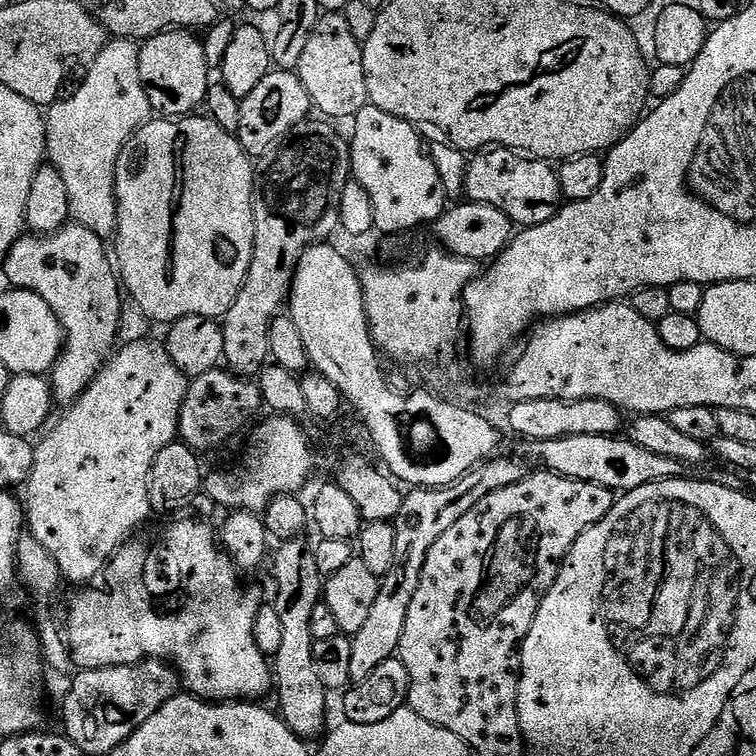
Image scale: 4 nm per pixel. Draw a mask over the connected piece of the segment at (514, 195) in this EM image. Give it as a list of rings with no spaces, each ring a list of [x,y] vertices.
[[[493,147],[491,150],[481,151],[467,161],[464,169],[464,196],[474,202],[482,202],[486,206],[498,206],[506,218],[510,218],[513,225],[533,228],[535,224],[550,222],[562,207],[560,194],[560,177],[557,169],[547,160],[529,158],[511,148]]]

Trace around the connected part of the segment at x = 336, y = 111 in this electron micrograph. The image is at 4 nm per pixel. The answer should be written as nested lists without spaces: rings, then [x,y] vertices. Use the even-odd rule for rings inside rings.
[[[326,12],[321,15],[302,49],[302,59],[298,61],[294,71],[302,86],[306,86],[306,94],[312,99],[313,109],[329,121],[351,121],[358,114],[358,110],[369,104],[364,46],[361,40],[354,38],[350,22],[346,22],[341,13]]]

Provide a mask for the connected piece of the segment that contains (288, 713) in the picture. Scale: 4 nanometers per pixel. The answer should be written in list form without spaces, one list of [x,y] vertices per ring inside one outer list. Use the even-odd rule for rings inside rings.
[[[303,539],[285,540],[279,545],[276,552],[276,561],[272,564],[272,576],[276,579],[276,597],[274,603],[278,615],[282,617],[282,647],[274,657],[274,696],[280,699],[279,715],[288,723],[288,728],[295,736],[305,742],[323,737],[326,732],[324,723],[328,720],[328,699],[330,693],[322,686],[314,666],[314,646],[310,634],[310,614],[314,614],[314,606],[322,603],[322,577],[318,570],[315,551],[304,545]]]

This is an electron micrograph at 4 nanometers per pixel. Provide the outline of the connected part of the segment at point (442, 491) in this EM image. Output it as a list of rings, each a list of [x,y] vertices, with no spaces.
[[[500,459],[484,461],[449,488],[412,488],[405,495],[394,521],[398,530],[394,566],[390,566],[390,574],[383,576],[380,581],[378,602],[374,602],[367,622],[356,636],[351,637],[350,678],[353,682],[374,674],[374,670],[378,670],[382,662],[393,659],[399,653],[406,614],[410,611],[410,602],[414,602],[418,578],[422,574],[426,554],[430,554],[430,546],[434,546],[434,542],[438,542],[438,538],[442,538],[442,534],[446,534],[446,530],[450,530],[450,526],[454,526],[454,522],[458,522],[458,518],[466,514],[466,510],[482,502],[486,494],[494,494],[494,490],[502,490],[524,479],[526,469],[518,461]]]

